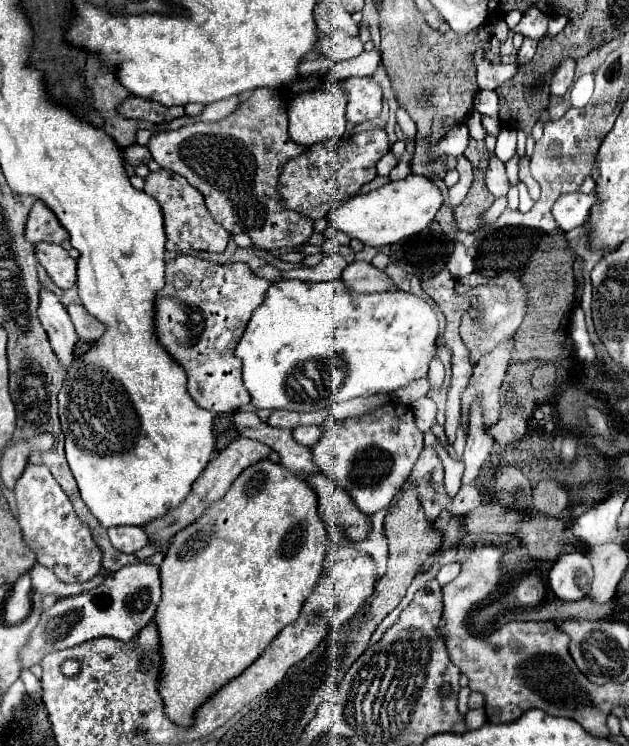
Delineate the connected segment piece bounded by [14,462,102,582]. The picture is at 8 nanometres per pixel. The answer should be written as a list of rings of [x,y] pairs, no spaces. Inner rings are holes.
[[[28,462],[26,470],[18,478],[14,494],[20,512],[18,522],[24,534],[24,542],[34,550],[40,564],[52,568],[62,582],[86,582],[98,574],[98,570],[102,568],[100,548],[92,540],[90,528],[82,520],[76,520],[68,496],[46,466]]]

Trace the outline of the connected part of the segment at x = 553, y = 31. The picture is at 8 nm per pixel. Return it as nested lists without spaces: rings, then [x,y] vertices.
[[[565,15],[551,17],[548,25],[548,38],[553,38],[554,36],[556,36],[556,34],[558,34],[561,30],[565,28],[568,22],[569,19]]]

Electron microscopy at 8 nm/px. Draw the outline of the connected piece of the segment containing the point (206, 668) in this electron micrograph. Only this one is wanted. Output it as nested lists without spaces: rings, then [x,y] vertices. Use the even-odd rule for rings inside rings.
[[[262,460],[254,466],[250,466],[246,472],[242,472],[232,488],[226,492],[226,496],[222,500],[218,500],[212,508],[208,508],[208,512],[198,518],[194,524],[186,526],[182,532],[178,532],[172,540],[172,544],[168,546],[164,560],[160,564],[160,582],[162,582],[162,600],[156,608],[154,620],[156,620],[156,628],[158,628],[158,638],[160,638],[160,656],[162,656],[162,668],[160,668],[160,682],[158,682],[158,690],[160,696],[164,700],[164,714],[174,722],[180,724],[182,728],[194,724],[192,722],[192,712],[196,712],[208,698],[212,698],[222,686],[226,686],[232,676],[240,676],[240,672],[244,672],[252,660],[256,660],[260,656],[260,652],[266,650],[266,646],[270,644],[272,638],[276,638],[276,634],[292,624],[298,618],[298,612],[302,610],[304,600],[312,594],[322,568],[324,568],[324,552],[326,552],[326,524],[324,520],[320,520],[318,510],[316,510],[316,494],[312,492],[312,488],[308,488],[308,484],[304,484],[304,480],[300,480],[300,476],[296,476],[294,472],[284,470],[280,464],[272,464],[270,460]]]

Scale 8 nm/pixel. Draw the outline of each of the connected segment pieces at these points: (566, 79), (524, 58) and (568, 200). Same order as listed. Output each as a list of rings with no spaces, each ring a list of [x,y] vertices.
[[[564,60],[564,64],[560,64],[560,68],[556,68],[552,84],[550,84],[550,92],[556,96],[564,96],[568,92],[568,88],[574,82],[574,60]]]
[[[524,38],[524,44],[522,48],[518,50],[518,64],[526,64],[528,60],[532,60],[534,52],[536,52],[536,40],[530,40],[530,38]]]
[[[566,192],[560,194],[552,206],[552,216],[558,226],[568,232],[576,226],[582,226],[590,216],[590,206],[594,204],[594,194],[580,194],[580,192]]]

